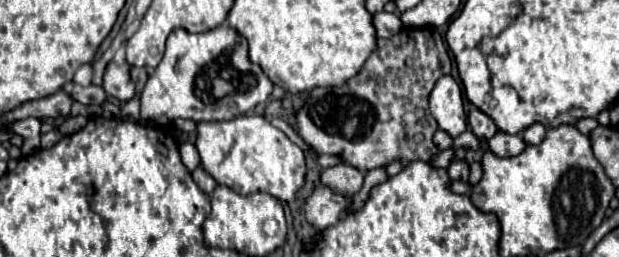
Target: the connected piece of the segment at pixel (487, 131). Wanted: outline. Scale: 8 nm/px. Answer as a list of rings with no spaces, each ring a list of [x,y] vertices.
[[[471,108],[471,112],[469,112],[469,124],[471,124],[473,134],[475,134],[481,142],[491,140],[491,138],[497,134],[495,122],[493,122],[487,114],[483,114],[479,108]]]

